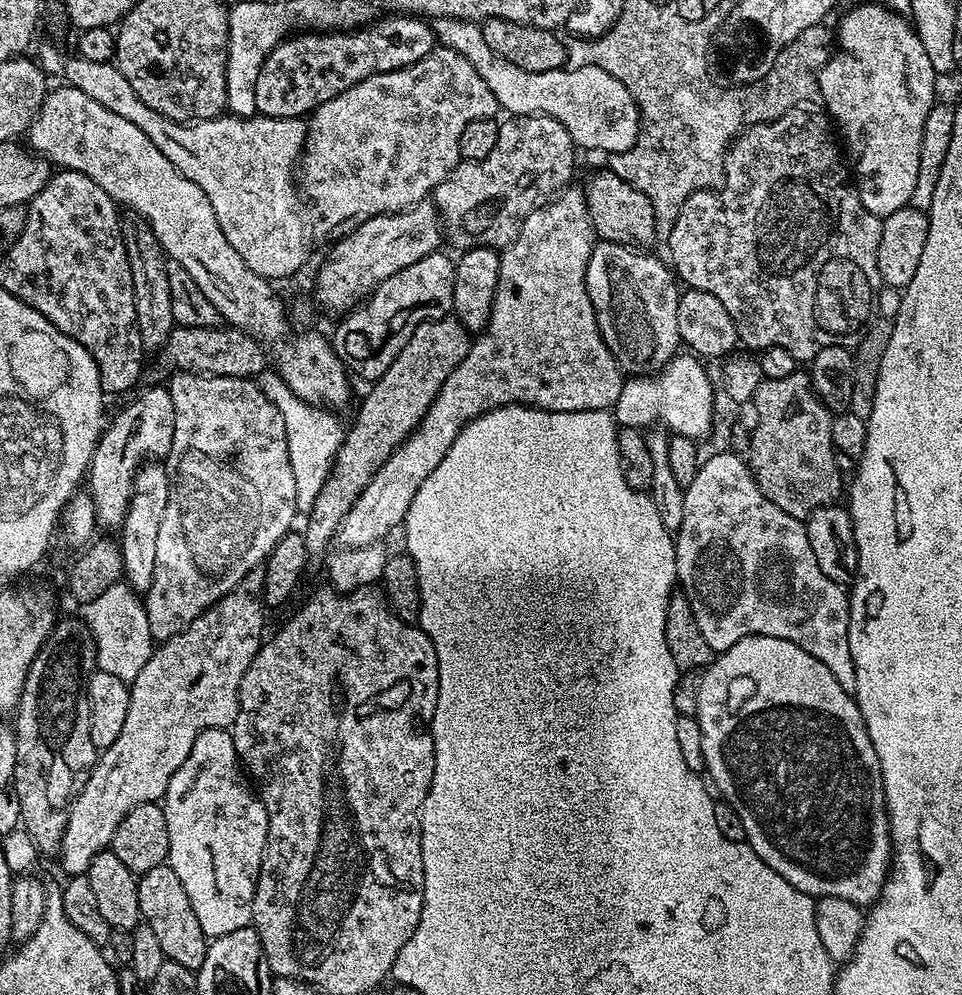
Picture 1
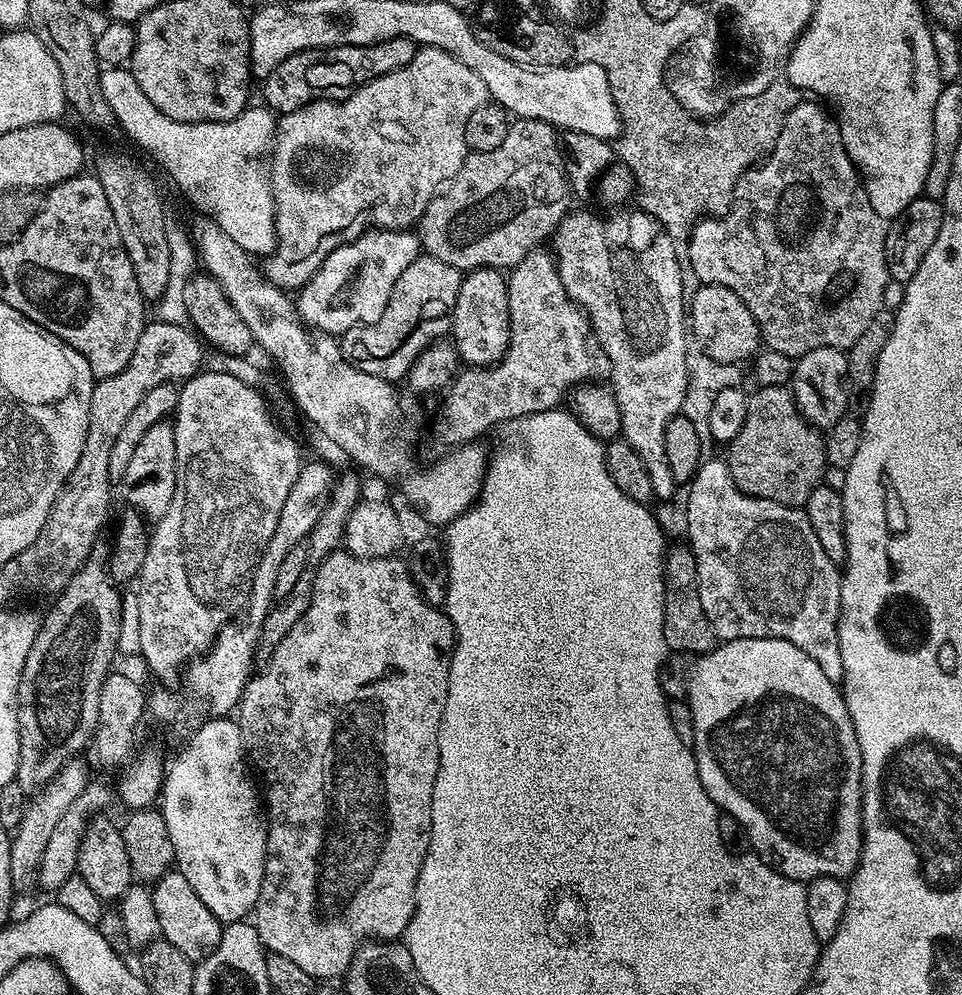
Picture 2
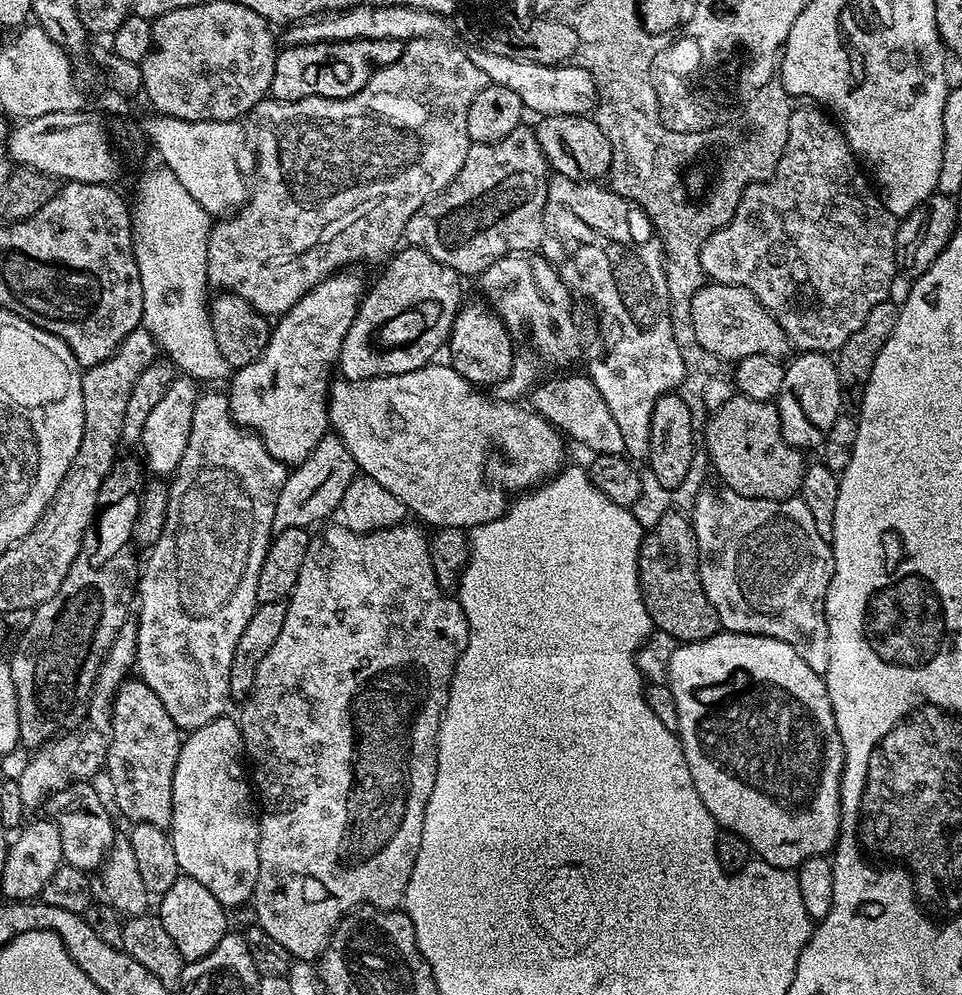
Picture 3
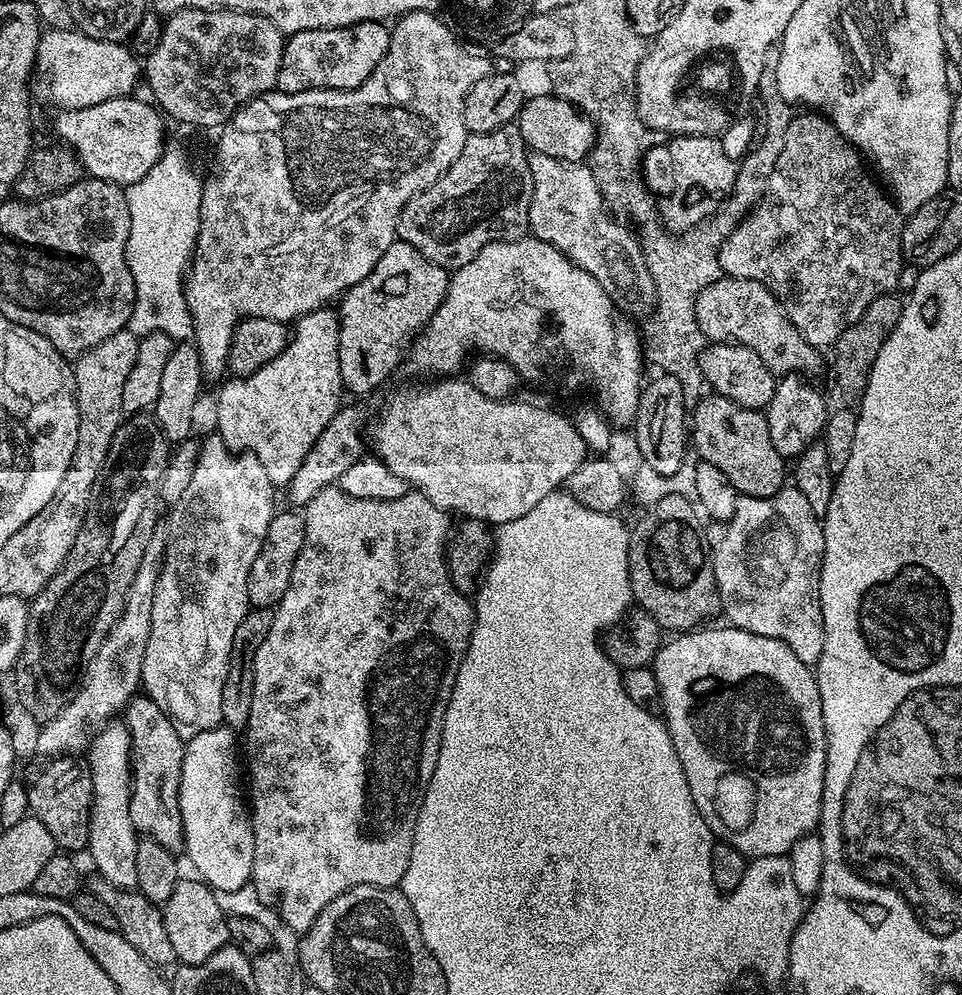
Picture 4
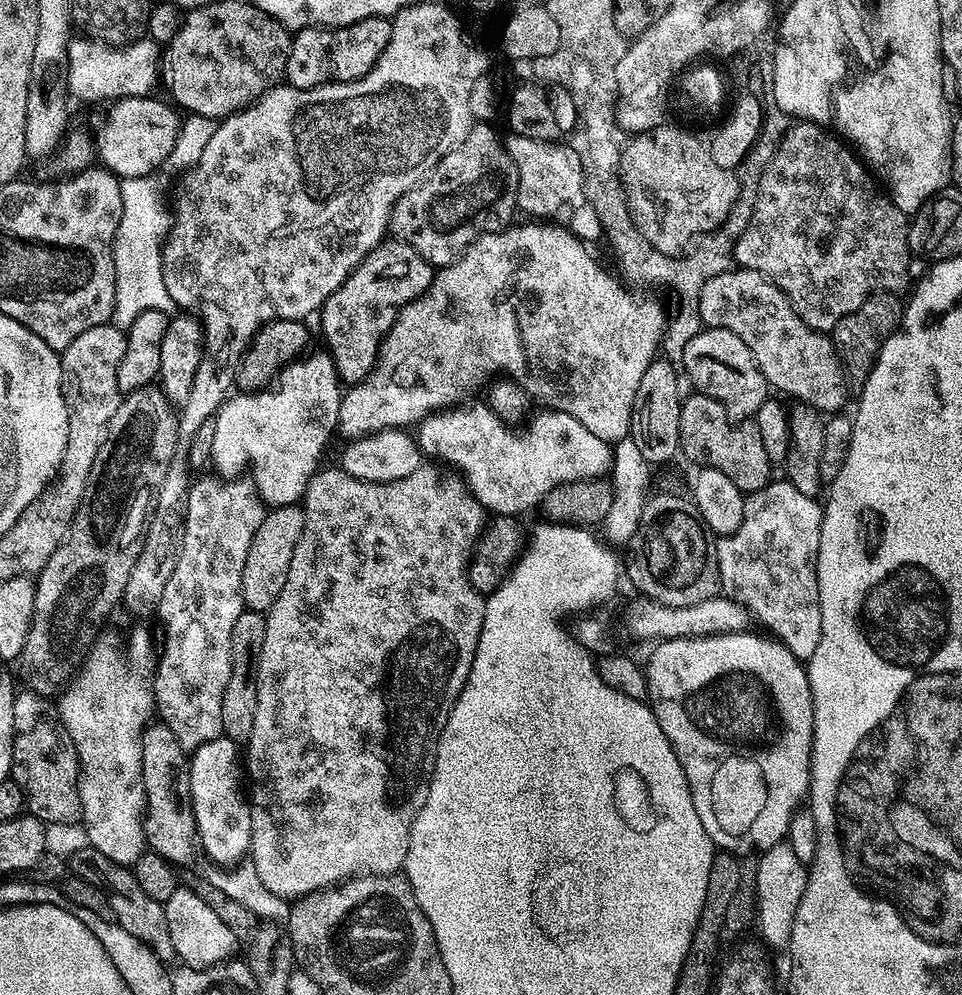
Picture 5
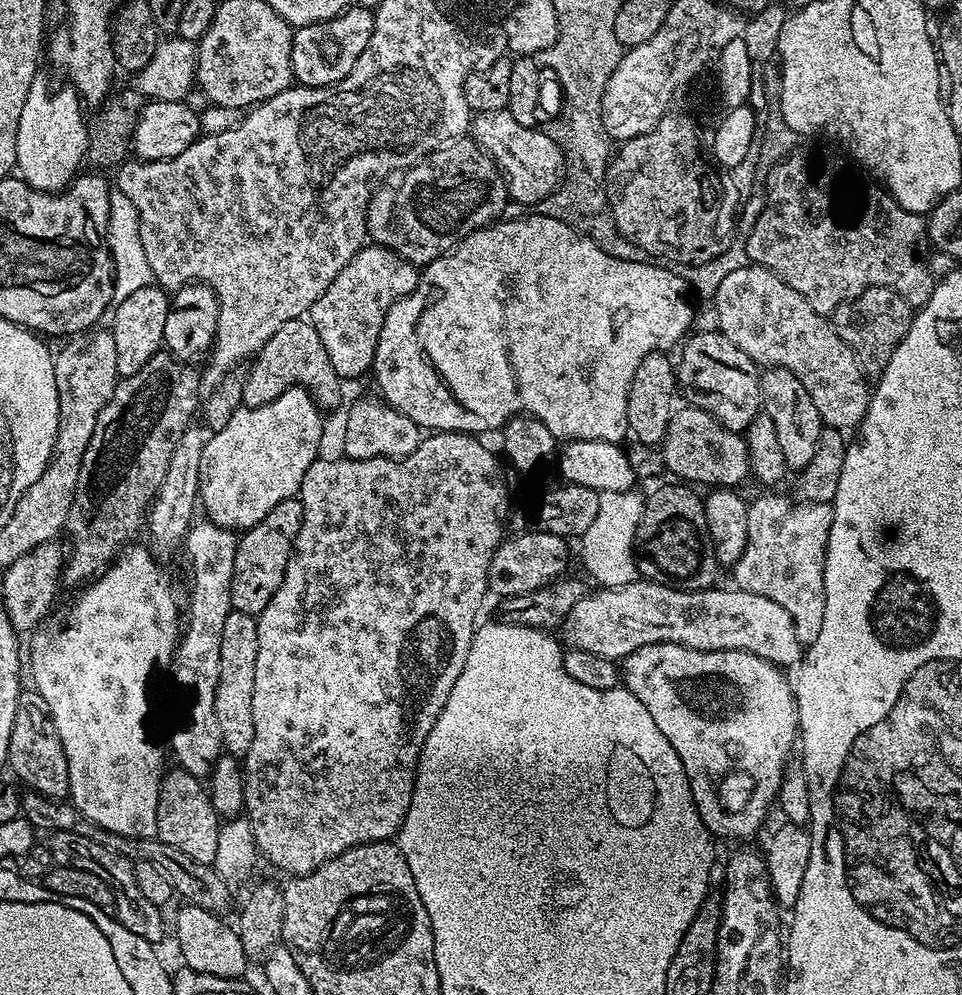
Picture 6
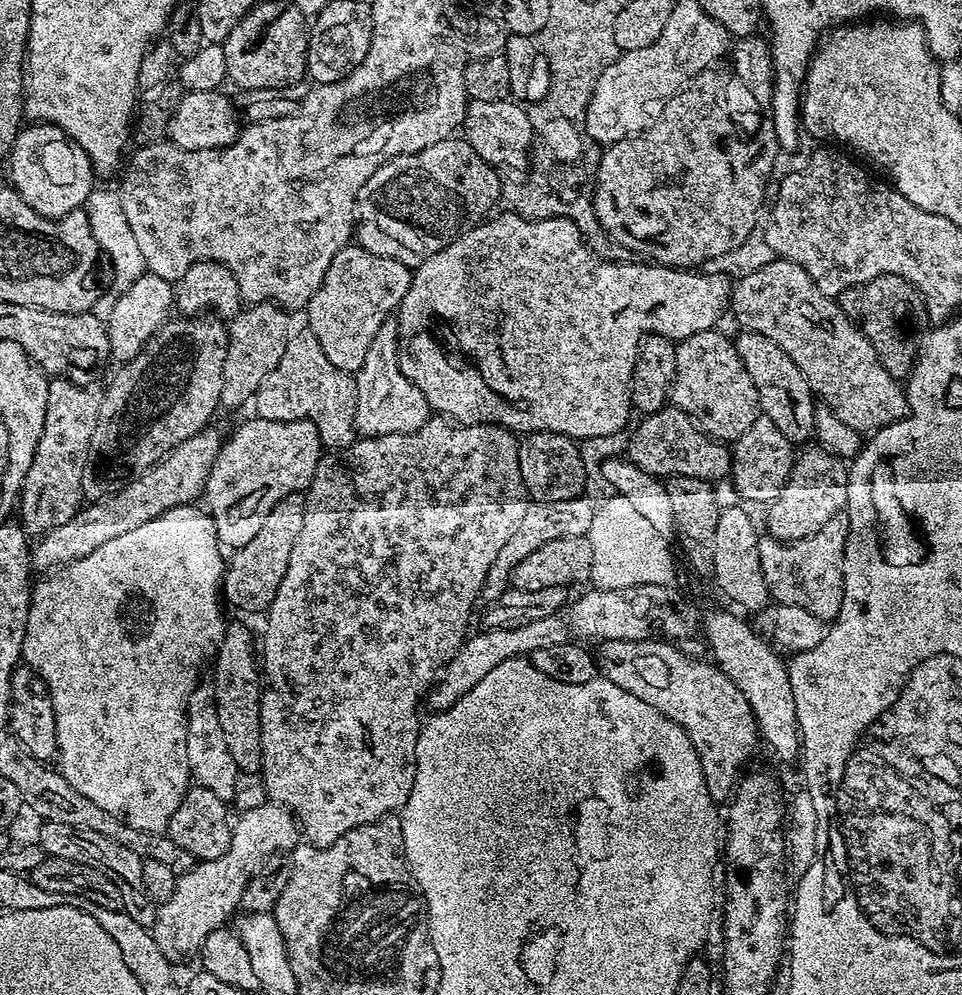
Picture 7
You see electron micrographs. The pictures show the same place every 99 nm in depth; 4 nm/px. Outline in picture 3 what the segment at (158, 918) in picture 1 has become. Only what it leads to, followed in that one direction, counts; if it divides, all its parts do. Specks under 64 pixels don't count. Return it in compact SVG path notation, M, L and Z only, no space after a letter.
M180 875L174 886L170 886L170 890L159 897L158 904L162 926L166 926L166 934L174 938L174 946L178 946L178 954L182 954L185 962L206 958L206 954L210 954L210 950L214 950L214 946L218 946L218 942L222 942L229 931L229 913L224 905L214 898L214 894L210 894L210 890L206 890L206 886L202 886L202 882L189 876Z

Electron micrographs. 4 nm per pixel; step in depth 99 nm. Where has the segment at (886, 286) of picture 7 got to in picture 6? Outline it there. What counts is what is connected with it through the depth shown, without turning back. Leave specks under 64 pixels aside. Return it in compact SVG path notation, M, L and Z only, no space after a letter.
M871 288L858 294L858 298L854 298L851 304L843 304L831 317L831 322L842 342L852 348L856 363L860 365L860 371L865 377L879 378L902 338L906 338L913 315L914 309L906 302L906 298L902 298L894 290Z

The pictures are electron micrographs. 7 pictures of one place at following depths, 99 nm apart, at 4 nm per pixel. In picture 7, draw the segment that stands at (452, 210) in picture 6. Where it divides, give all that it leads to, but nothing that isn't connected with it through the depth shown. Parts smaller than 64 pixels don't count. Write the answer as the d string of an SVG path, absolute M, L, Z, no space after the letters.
M463 138L434 142L434 146L426 146L426 150L387 160L364 183L358 200L358 215L354 220L355 243L370 250L370 254L382 254L409 266L420 264L430 254L442 250L455 240L473 222L487 217L493 211L491 208L500 196L500 180L496 176L499 176L497 169L485 163Z

